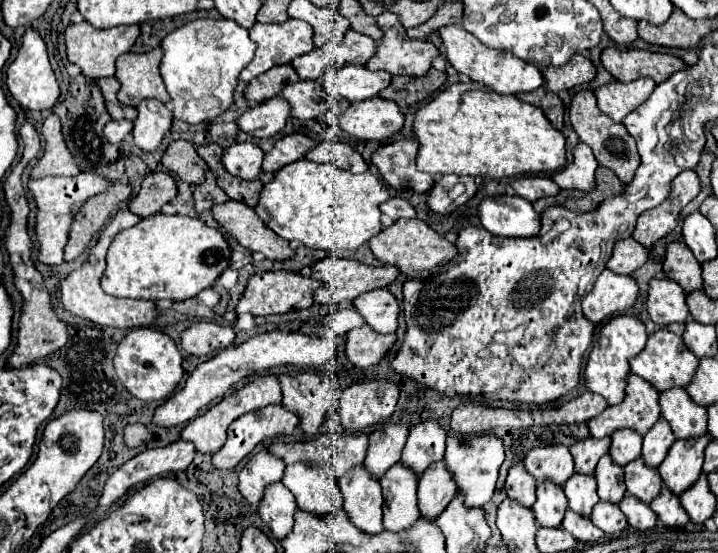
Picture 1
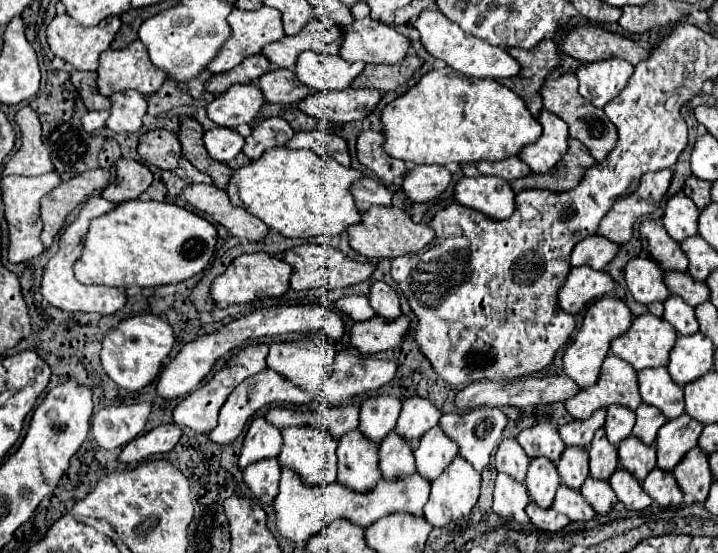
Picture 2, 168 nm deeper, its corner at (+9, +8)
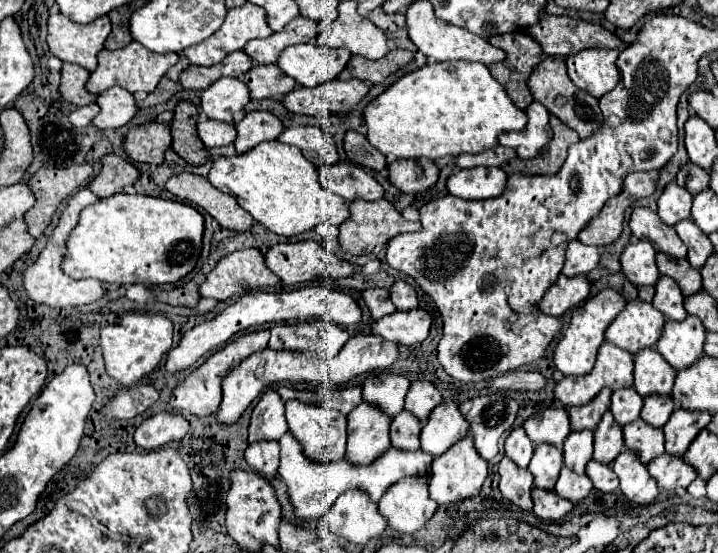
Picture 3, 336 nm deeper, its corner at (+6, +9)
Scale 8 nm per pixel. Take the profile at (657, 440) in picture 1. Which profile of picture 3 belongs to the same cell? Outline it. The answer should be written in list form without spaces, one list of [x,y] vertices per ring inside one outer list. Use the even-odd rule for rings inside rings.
[[[646,397],[640,417],[648,425],[660,429],[660,427],[666,425],[668,417],[672,415],[672,411],[674,411],[674,403],[672,403],[670,397]]]

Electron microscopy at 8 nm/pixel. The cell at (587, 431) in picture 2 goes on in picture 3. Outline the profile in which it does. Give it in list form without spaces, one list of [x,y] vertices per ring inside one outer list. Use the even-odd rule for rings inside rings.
[[[604,389],[604,393],[598,393],[598,397],[594,397],[594,401],[590,401],[590,405],[582,405],[582,407],[570,407],[568,415],[570,415],[570,429],[572,431],[584,431],[590,429],[594,431],[598,421],[602,419],[602,415],[610,409],[610,389]]]

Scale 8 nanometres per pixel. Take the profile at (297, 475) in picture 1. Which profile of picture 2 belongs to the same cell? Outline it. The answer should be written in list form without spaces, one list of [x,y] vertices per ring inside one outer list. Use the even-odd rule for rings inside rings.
[[[287,426],[283,432],[283,450],[279,454],[279,464],[295,470],[307,484],[321,486],[327,482],[335,482],[337,478],[337,440],[323,426]]]

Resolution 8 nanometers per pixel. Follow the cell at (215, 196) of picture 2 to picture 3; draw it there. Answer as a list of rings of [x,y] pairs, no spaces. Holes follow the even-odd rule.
[[[182,173],[182,175],[170,177],[166,183],[166,189],[172,195],[210,213],[224,229],[244,233],[254,225],[254,217],[250,217],[250,213],[242,209],[234,197],[210,185],[206,177]]]

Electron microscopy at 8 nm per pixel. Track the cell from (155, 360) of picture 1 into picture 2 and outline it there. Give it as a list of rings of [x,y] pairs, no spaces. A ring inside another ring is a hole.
[[[139,314],[119,322],[115,328],[107,330],[103,336],[103,350],[101,350],[101,364],[107,376],[121,386],[123,390],[137,392],[151,384],[155,376],[161,372],[165,358],[173,348],[173,328],[167,320],[153,316],[153,314]]]

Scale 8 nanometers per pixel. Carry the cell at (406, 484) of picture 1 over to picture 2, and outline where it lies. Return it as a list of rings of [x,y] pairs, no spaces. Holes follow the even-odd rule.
[[[395,430],[387,438],[383,438],[383,444],[379,448],[379,468],[383,472],[383,478],[399,478],[415,472],[413,446],[405,438],[399,438]]]

